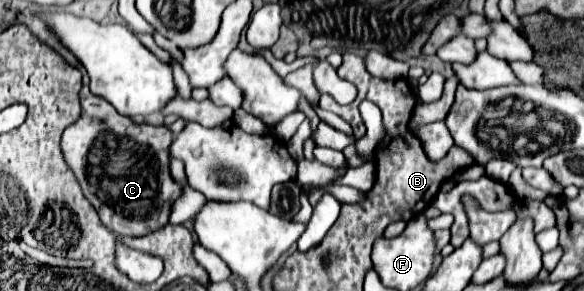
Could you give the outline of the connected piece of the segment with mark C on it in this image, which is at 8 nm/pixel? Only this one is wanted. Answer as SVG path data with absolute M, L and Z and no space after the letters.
M87 85L79 91L79 101L83 117L65 129L61 151L105 227L119 237L143 237L167 225L171 203L181 195L181 185L169 175L171 131L133 123L119 115L111 103L91 95Z

